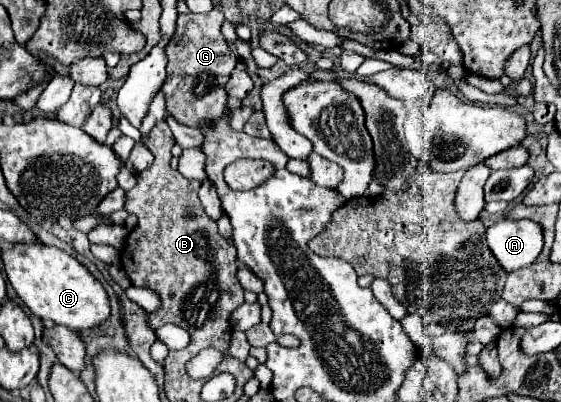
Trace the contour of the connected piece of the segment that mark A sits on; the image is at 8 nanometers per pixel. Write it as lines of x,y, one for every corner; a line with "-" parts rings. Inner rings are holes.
500,219
486,229
486,239
508,273
532,265
544,247
542,227
530,219

